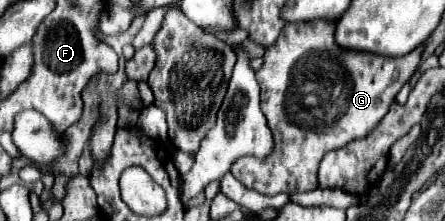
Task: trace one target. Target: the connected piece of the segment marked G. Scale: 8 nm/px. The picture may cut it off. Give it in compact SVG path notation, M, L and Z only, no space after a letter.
M325 21L287 23L279 39L265 49L263 67L255 75L261 87L261 111L265 113L275 137L275 151L265 161L241 157L231 167L231 173L237 181L241 181L249 189L259 191L261 195L271 197L277 193L299 193L317 189L317 167L323 155L333 149L345 147L353 139L369 135L369 131L381 121L389 105L395 101L399 89L417 71L423 47L405 55L405 59L381 59L381 55L343 51L333 39L333 27L335 23Z

